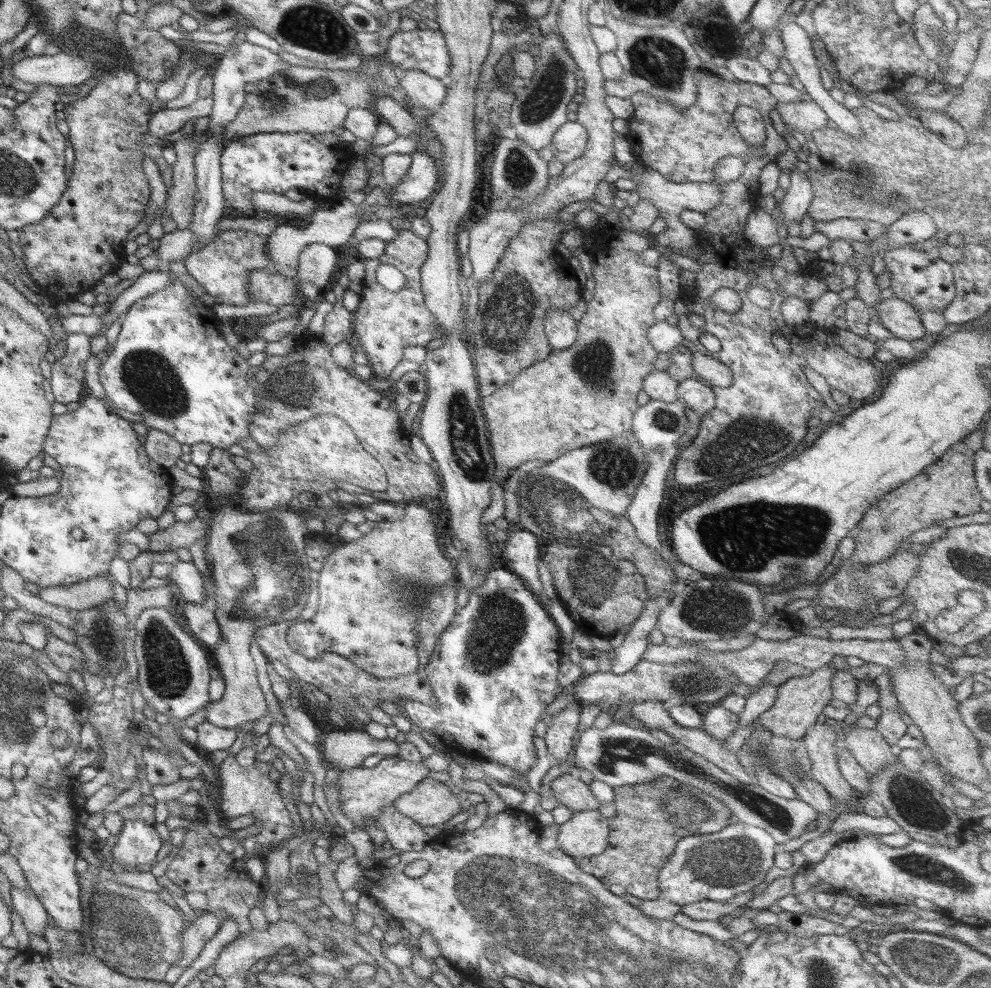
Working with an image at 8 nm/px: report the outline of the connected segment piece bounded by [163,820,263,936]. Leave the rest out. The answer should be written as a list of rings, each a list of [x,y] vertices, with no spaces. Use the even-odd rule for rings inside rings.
[[[194,821],[183,834],[181,846],[169,861],[163,877],[168,878],[185,893],[199,892],[206,900],[206,912],[210,912],[219,923],[232,920],[237,925],[238,935],[251,931],[247,915],[261,901],[263,890],[258,882],[250,879],[244,867],[245,858],[233,859],[217,844],[217,837],[209,833],[205,824]]]

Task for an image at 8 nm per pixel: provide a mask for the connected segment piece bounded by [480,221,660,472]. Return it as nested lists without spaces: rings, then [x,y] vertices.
[[[604,222],[599,223],[603,227],[603,231],[592,230],[593,234],[599,236],[599,243],[596,249],[586,249],[586,253],[592,258],[591,274],[595,279],[593,297],[589,302],[585,302],[586,310],[581,320],[576,322],[576,337],[571,346],[564,348],[563,350],[551,351],[543,360],[533,363],[527,368],[517,371],[517,374],[513,378],[510,378],[504,385],[496,388],[489,396],[480,397],[480,409],[484,418],[484,425],[488,432],[488,445],[490,456],[494,462],[494,465],[501,470],[510,469],[511,472],[515,472],[515,468],[523,462],[542,460],[545,462],[553,461],[568,451],[573,451],[581,446],[591,446],[593,444],[599,444],[600,442],[609,442],[616,436],[626,436],[631,433],[631,419],[634,410],[638,407],[635,403],[635,396],[637,392],[641,390],[643,379],[654,370],[652,362],[656,357],[656,350],[649,344],[646,337],[647,327],[651,324],[655,324],[655,317],[653,317],[653,308],[660,300],[659,287],[656,279],[656,269],[653,266],[649,266],[643,260],[641,260],[641,254],[623,250],[621,248],[612,248],[611,238],[614,235],[612,230],[609,230]]]

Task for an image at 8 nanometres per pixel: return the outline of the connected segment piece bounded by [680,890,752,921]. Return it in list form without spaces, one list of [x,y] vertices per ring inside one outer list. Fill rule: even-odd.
[[[752,890],[736,894],[723,902],[715,902],[711,899],[698,900],[693,904],[686,904],[680,907],[681,914],[689,916],[691,920],[714,920],[717,921],[721,916],[727,917],[736,908],[743,907],[752,898]]]

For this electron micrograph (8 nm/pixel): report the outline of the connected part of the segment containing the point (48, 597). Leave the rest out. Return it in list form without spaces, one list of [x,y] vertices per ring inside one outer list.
[[[100,574],[65,586],[38,588],[37,596],[53,606],[73,611],[85,610],[112,598],[111,583],[106,575]]]

